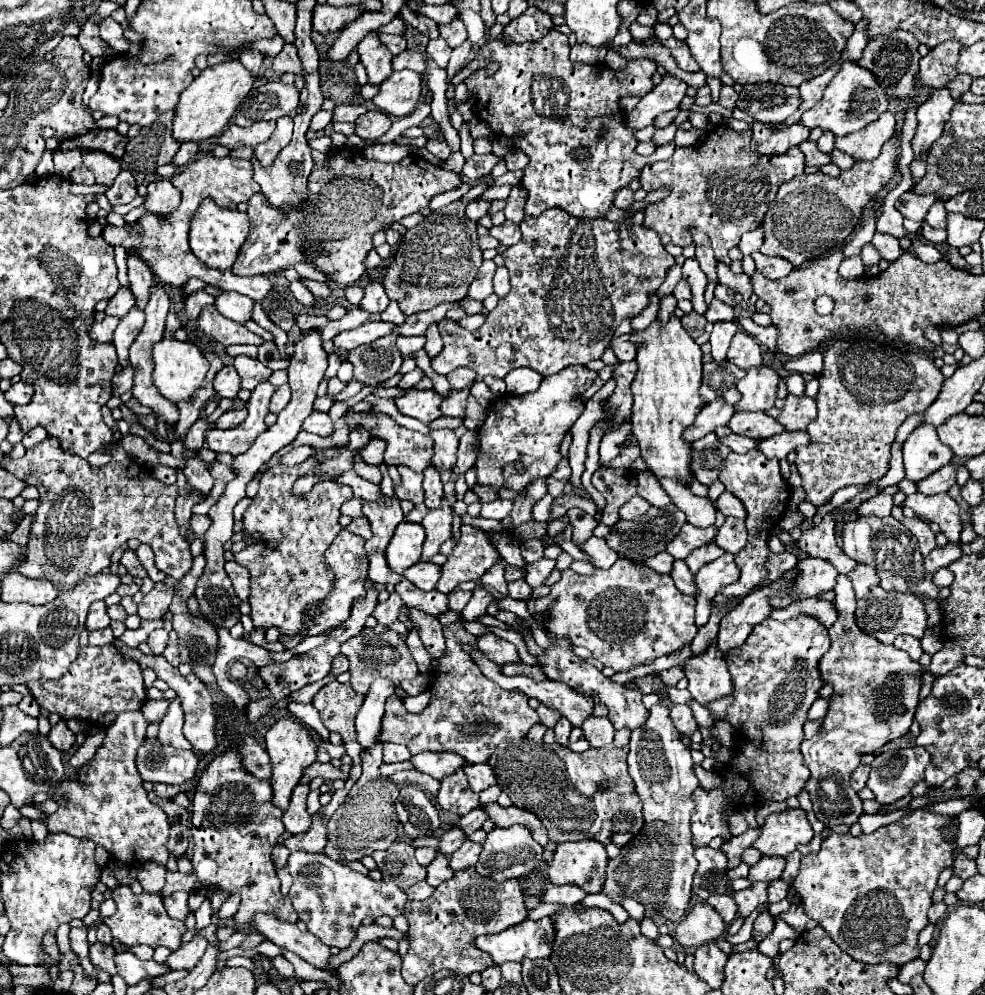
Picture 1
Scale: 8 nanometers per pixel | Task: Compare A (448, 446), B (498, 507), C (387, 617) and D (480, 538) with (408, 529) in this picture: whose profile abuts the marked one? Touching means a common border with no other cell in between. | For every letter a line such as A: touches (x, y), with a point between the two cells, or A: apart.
A: apart
B: apart
C: apart
D: apart

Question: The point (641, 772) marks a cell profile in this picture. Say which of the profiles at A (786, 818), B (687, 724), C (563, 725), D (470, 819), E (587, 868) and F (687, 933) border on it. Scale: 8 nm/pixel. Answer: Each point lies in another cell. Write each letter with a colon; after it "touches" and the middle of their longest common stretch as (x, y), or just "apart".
A: apart
B: touches (673, 723)
C: apart
D: apart
E: touches (604, 875)
F: touches (686, 913)

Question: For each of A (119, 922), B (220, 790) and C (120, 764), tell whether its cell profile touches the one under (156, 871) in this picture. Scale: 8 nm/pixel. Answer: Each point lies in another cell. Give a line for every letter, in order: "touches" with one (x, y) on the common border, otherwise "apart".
A: touches (151, 892)
B: touches (164, 881)
C: touches (152, 860)

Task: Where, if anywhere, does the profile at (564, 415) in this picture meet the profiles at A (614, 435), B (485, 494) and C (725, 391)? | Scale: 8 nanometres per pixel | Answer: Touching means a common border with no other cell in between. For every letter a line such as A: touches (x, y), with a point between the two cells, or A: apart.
A: apart
B: touches (486, 485)
C: apart

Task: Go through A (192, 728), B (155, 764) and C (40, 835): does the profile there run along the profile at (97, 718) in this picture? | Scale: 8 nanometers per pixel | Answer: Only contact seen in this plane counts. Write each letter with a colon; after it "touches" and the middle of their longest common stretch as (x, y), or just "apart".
A: touches (127, 658)
B: apart
C: apart

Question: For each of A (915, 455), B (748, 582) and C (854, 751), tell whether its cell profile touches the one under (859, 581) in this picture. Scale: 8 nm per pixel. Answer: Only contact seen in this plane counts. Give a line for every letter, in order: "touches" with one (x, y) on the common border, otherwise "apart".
A: apart
B: apart
C: touches (852, 586)

